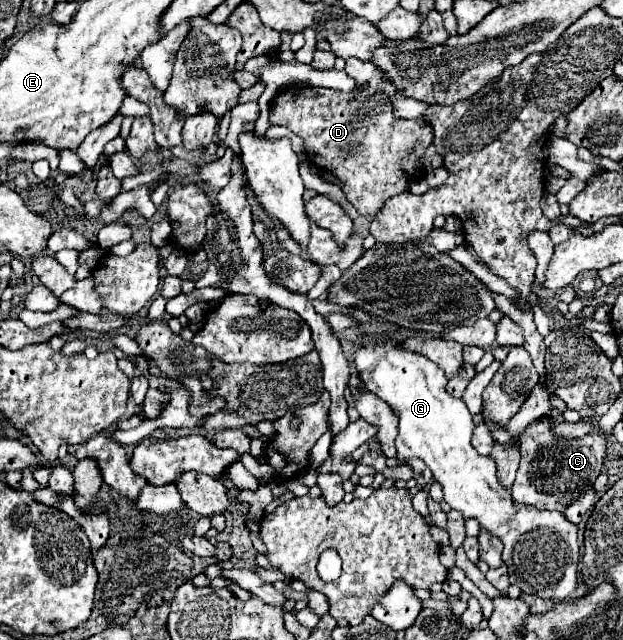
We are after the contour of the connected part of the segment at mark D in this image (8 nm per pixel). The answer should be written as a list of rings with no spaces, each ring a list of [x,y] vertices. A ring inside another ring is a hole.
[[[349,57],[344,70],[355,79],[359,91],[343,93],[325,87],[290,87],[269,105],[269,121],[301,135],[309,161],[319,169],[333,171],[342,182],[347,200],[361,215],[373,217],[385,205],[385,199],[405,193],[409,183],[423,175],[421,157],[429,143],[433,143],[433,127],[393,115],[391,97],[401,95],[401,89],[371,61]],[[361,91],[375,93],[365,95]]]

